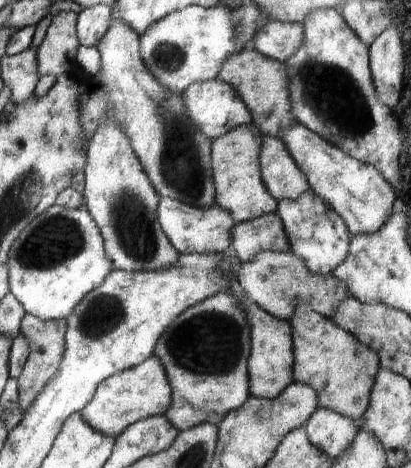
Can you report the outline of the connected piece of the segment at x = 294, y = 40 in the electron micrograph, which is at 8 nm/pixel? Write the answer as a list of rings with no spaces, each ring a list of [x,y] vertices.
[[[268,20],[268,23],[258,31],[251,48],[270,59],[288,61],[294,57],[296,51],[300,51],[300,45],[304,43],[304,25],[302,23],[290,23],[284,21]]]

